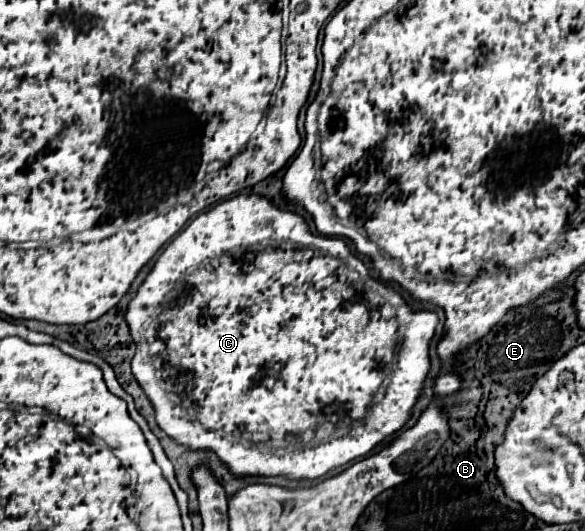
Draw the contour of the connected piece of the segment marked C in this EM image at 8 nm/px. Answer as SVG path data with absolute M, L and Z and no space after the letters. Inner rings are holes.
M258 195L232 197L228 201L214 205L210 211L198 215L182 233L178 233L168 243L168 247L164 249L164 253L156 261L154 271L146 277L146 281L140 285L136 297L130 301L128 311L126 311L126 321L130 325L130 333L132 333L134 341L138 345L136 355L132 359L132 373L138 379L138 383L142 385L142 389L146 391L148 399L152 401L160 429L166 435L170 435L172 439L176 439L180 445L190 447L190 450L216 451L220 461L226 463L234 475L238 475L238 477L286 475L290 479L322 477L338 465L344 465L352 459L368 455L380 441L384 441L386 437L392 437L396 431L400 431L408 413L410 413L410 407L414 407L414 403L422 391L422 381L430 369L428 345L430 345L430 339L434 337L434 329L438 323L436 313L410 311L410 307L404 303L404 299L394 289L384 291L384 297L382 297L380 293L376 293L374 287L376 287L376 279L366 269L366 265L356 255L352 255L352 251L346 247L346 243L342 239L312 235L300 215L286 211L286 209L278 209L264 197L258 197ZM326 406L331 408L330 413L327 410L326 419L316 429L318 423L322 421L322 409ZM218 431L224 431L226 435L218 433ZM236 433L240 435L240 439L248 439L248 441L236 441L234 439ZM288 433L303 433L299 444L293 446L290 443L284 447L286 445L284 437ZM268 439L274 441L274 449L270 447Z

